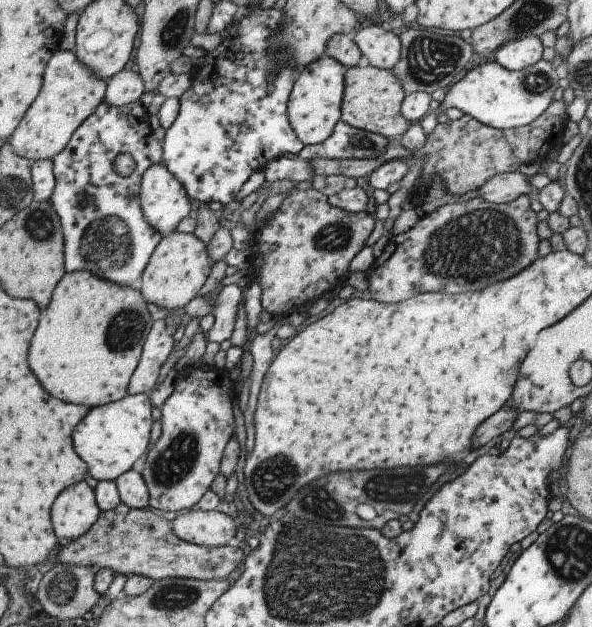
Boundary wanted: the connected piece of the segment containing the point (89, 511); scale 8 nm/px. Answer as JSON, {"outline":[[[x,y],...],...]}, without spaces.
{"outline":[[[80,480],[64,489],[52,503],[50,521],[54,535],[58,539],[76,539],[96,521],[100,512],[93,489]]]}

